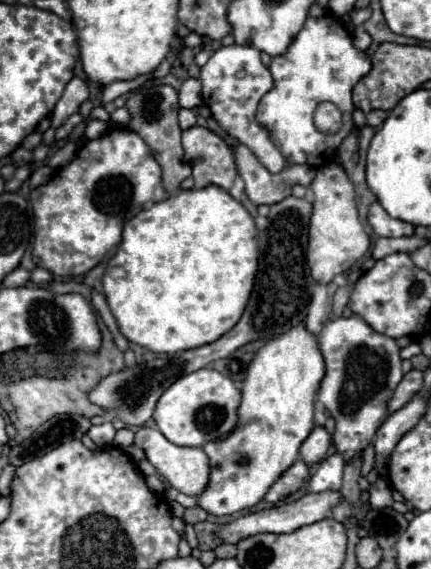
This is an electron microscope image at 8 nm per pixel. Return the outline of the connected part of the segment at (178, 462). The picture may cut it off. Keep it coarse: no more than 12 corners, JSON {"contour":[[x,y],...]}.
{"contour":[[141,427],[135,445],[177,491],[197,497],[209,481],[201,447],[179,447]]}

